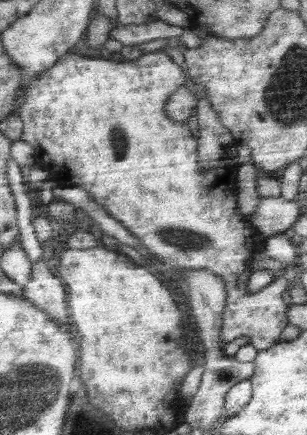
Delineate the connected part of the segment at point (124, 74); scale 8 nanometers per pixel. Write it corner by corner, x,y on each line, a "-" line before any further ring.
70,49
52,68
44,70
38,80
30,86
28,90
28,100
26,104
22,106
22,112
19,116
24,122
24,132
20,140
24,140
29,143
34,149
36,162
43,167
52,178
56,179
59,185
68,187
78,186
84,188
90,195
91,198
100,204
105,210
110,210
109,214
115,220
120,220
122,226
131,232
138,241
147,248
150,253
158,256
162,264
166,266
172,266
174,268
169,272
170,276
175,279
177,286
183,285
183,282
179,280
177,276
178,272
192,272
192,270
206,270
210,274
218,275
218,278
222,278
224,286
226,286
226,306
223,311
222,318
222,329
220,329
220,343
224,345
234,338
240,338
240,336
249,336
249,343
252,344
258,351
268,350
273,347
276,343
280,342
280,333
289,324
289,311
286,310
288,306
284,304
282,300
282,292
284,292
288,286
286,286
285,278
280,277
280,280
274,278
273,282
263,287
258,292
248,291
248,278
250,278
253,272
248,258
254,255
254,232
256,231
247,221
236,211
239,208
237,202
237,181
236,174
234,173
238,164
234,163
232,157
227,154
222,154
216,163
212,166
207,167
205,172
202,172
202,166
200,162
196,162
196,140
194,136
190,134
190,126
186,123
176,124
174,120
170,119
168,115
164,114
164,106
166,106
166,100
170,98
176,91
180,90
182,82
184,82
184,76
182,76
182,68
180,66
174,66
176,62
172,62
172,58
166,53
144,53
134,60
122,60
120,62
114,59
104,59
98,57
88,57
85,55
79,55
77,52
71,51

